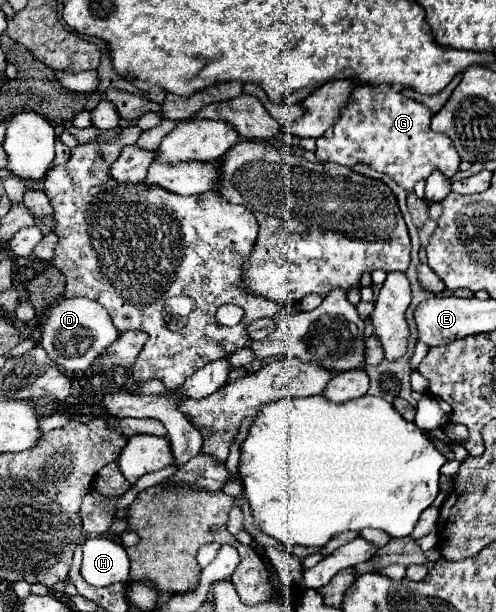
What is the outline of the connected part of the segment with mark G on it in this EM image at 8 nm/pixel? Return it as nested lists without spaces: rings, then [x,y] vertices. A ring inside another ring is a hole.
[[[359,84],[357,88],[353,88],[345,108],[341,110],[339,120],[317,140],[315,156],[321,162],[335,162],[335,164],[341,164],[347,168],[353,168],[355,164],[365,164],[377,172],[391,176],[403,190],[411,192],[419,180],[427,180],[429,174],[435,170],[439,170],[443,176],[453,176],[459,170],[461,158],[457,156],[453,142],[449,140],[449,136],[433,132],[429,128],[431,116],[433,114],[427,106],[403,96],[401,92],[393,90],[387,84],[379,84],[379,86],[369,86],[369,84],[361,86]]]

